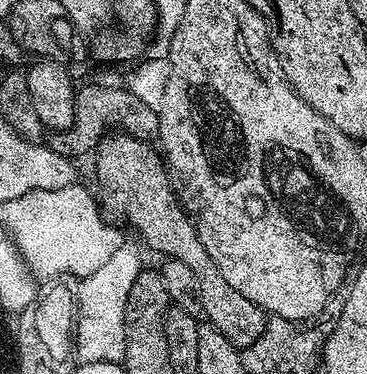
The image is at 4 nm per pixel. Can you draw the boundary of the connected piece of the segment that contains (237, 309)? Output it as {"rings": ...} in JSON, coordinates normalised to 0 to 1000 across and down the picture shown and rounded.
{"rings":[[[300,350],[267,380],[256,441],[267,449],[267,495],[278,503],[272,521],[272,548],[292,572],[324,570],[371,620],[387,631],[387,644],[409,666],[422,666],[431,676],[444,676],[444,690],[512,703],[540,749],[540,791],[545,797],[545,826],[564,837],[569,866],[586,869],[608,896],[624,901],[640,925],[668,928],[684,922],[717,880],[725,877],[730,856],[728,840],[714,834],[714,824],[654,789],[654,778],[632,778],[621,767],[621,746],[599,735],[589,703],[556,671],[556,655],[545,650],[540,623],[529,612],[529,596],[515,570],[485,545],[485,532],[474,521],[474,505],[463,497],[463,473],[452,463],[452,433],[428,396],[417,398],[417,385],[395,377],[373,377],[365,366],[346,366],[330,350]]]}

